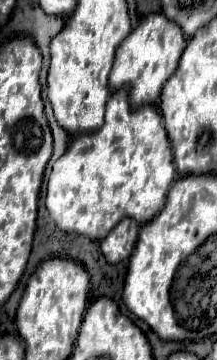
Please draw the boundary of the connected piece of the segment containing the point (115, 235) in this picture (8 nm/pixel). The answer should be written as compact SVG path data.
M123 219L103 241L101 241L101 251L107 259L107 263L121 263L127 259L137 243L139 237L139 225L133 219Z

